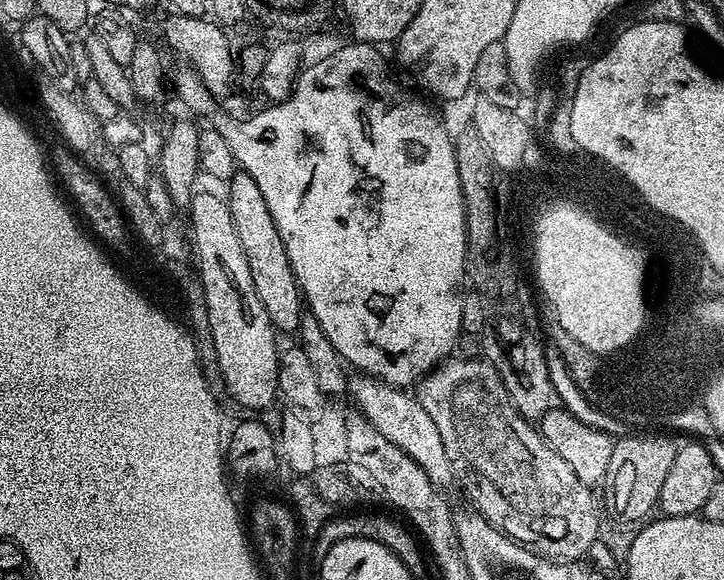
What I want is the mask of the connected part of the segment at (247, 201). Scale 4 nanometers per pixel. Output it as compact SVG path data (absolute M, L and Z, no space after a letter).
M236 170L227 181L226 187L230 218L234 218L234 231L238 234L238 242L242 242L242 254L246 254L246 266L250 266L254 290L258 290L258 302L298 302L302 299L300 287L296 285L290 258L286 258L286 246L282 246L282 234L278 234L278 226L274 226L274 218L270 218L270 209L266 206L266 198L262 198L262 190L258 190L258 182L254 182L250 174Z

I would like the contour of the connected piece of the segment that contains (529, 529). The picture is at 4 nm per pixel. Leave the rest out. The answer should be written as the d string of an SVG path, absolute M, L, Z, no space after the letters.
M487 359L441 360L423 380L419 381L414 396L423 410L438 426L442 444L453 469L468 479L468 488L476 499L475 507L500 532L519 544L530 546L533 552L548 560L580 562L587 557L592 543L598 539L600 520L596 517L593 489L583 484L570 470L569 464L548 445L544 437L528 420L523 418L508 396L495 366Z

